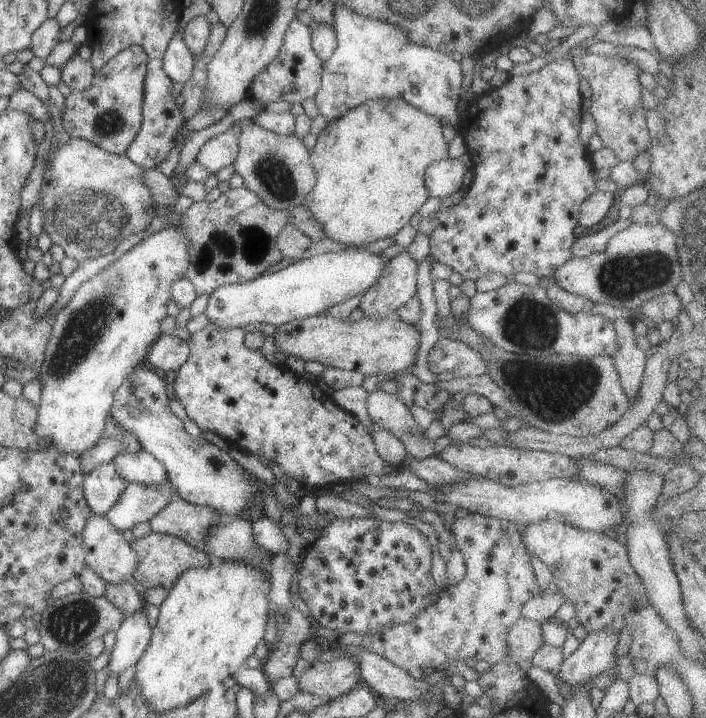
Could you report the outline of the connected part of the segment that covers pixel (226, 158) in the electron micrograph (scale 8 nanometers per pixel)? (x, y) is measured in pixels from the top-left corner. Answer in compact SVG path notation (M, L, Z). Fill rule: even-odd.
M239 122L228 128L226 132L209 139L199 150L197 161L212 174L233 164L239 151L238 133Z

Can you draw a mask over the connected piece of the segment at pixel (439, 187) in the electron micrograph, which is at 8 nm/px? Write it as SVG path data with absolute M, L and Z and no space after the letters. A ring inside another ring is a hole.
M442 159L428 165L425 185L430 197L450 196L462 186L468 169L459 159Z

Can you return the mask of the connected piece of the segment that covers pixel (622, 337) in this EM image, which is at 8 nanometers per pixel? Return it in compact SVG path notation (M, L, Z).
M625 318L613 320L617 332L618 350L614 353L614 366L617 368L621 383L630 403L635 401L642 386L647 357L645 351L638 347L633 323Z

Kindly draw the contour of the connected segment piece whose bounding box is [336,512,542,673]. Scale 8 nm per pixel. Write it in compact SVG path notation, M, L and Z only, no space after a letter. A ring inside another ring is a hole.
M467 512L460 514L455 520L451 532L455 536L455 542L466 565L467 571L464 578L448 590L444 589L436 602L411 619L408 624L376 631L373 635L358 635L357 633L342 635L336 641L340 647L351 644L361 646L366 651L378 653L387 658L406 672L411 668L421 668L426 673L434 670L442 671L447 666L454 665L455 661L464 662L464 660L484 660L493 665L509 656L506 640L508 630L521 617L524 603L542 593L530 564L533 555L528 552L524 544L520 527L512 521Z

